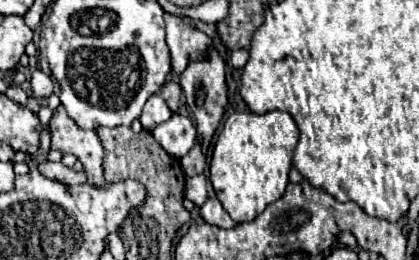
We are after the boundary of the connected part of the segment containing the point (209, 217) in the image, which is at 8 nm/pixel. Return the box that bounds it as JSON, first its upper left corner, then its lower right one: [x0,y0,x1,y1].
[200,199,236,229]

